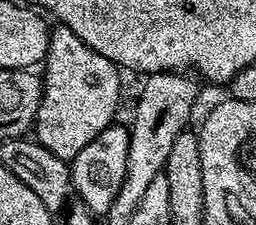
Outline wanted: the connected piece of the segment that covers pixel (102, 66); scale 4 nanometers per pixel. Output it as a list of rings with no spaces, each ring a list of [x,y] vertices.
[[[53,25],[48,55],[42,63],[44,95],[36,113],[35,141],[50,148],[54,156],[65,160],[76,158],[98,132],[113,125],[115,118],[112,117],[120,102],[120,74],[121,67],[78,40],[68,26]]]

